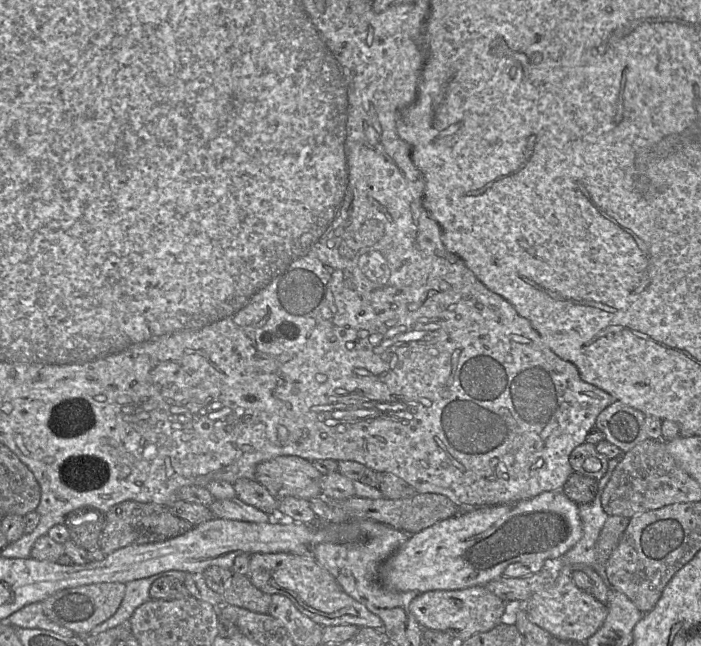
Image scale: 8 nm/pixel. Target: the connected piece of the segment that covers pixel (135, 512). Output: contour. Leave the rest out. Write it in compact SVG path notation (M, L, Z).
M126 500L114 505L106 513L101 550L105 555L109 555L130 545L162 542L183 535L192 527L188 521L179 518L172 511L170 505Z

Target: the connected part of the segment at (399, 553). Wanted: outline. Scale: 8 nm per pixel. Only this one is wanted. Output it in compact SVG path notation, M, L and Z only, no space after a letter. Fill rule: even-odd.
M562 490L545 491L514 503L472 508L410 534L409 539L383 562L380 576L383 585L390 590L416 591L419 594L434 590L459 590L484 586L489 581L503 576L504 569L515 562L560 561L582 535L579 505L570 500Z

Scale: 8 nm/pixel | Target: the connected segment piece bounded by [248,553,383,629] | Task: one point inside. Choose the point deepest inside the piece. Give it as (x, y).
(314, 591)

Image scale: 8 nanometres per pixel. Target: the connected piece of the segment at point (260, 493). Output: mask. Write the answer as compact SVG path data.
M238 479L233 483L236 497L248 505L265 512L273 517L278 517L277 500L271 493L255 479Z

